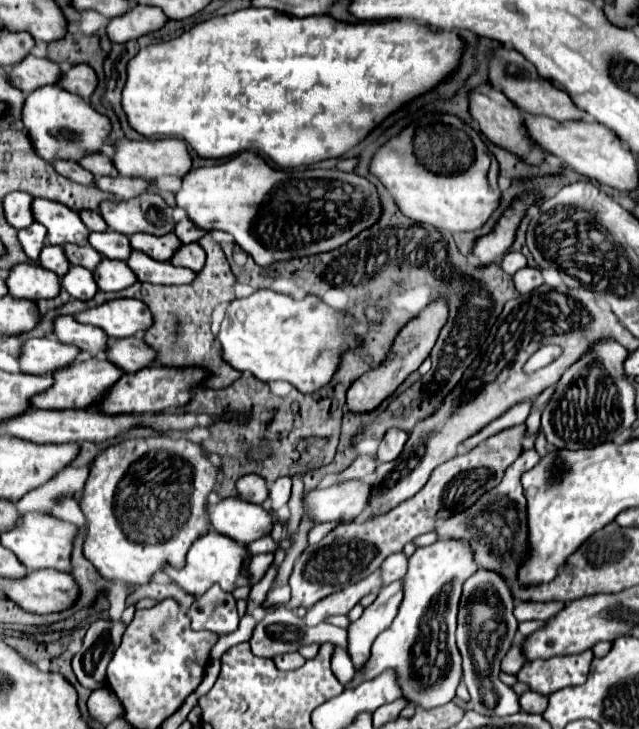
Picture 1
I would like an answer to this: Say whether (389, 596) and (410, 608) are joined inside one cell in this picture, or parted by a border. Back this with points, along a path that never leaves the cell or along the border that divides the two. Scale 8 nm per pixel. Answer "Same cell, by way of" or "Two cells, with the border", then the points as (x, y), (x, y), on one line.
Two cells, with the border (360, 671), (365, 667), (367, 660), (370, 658), (370, 651), (377, 636), (391, 626), (395, 616), (398, 614), (399, 606), (403, 599), (402, 580)

